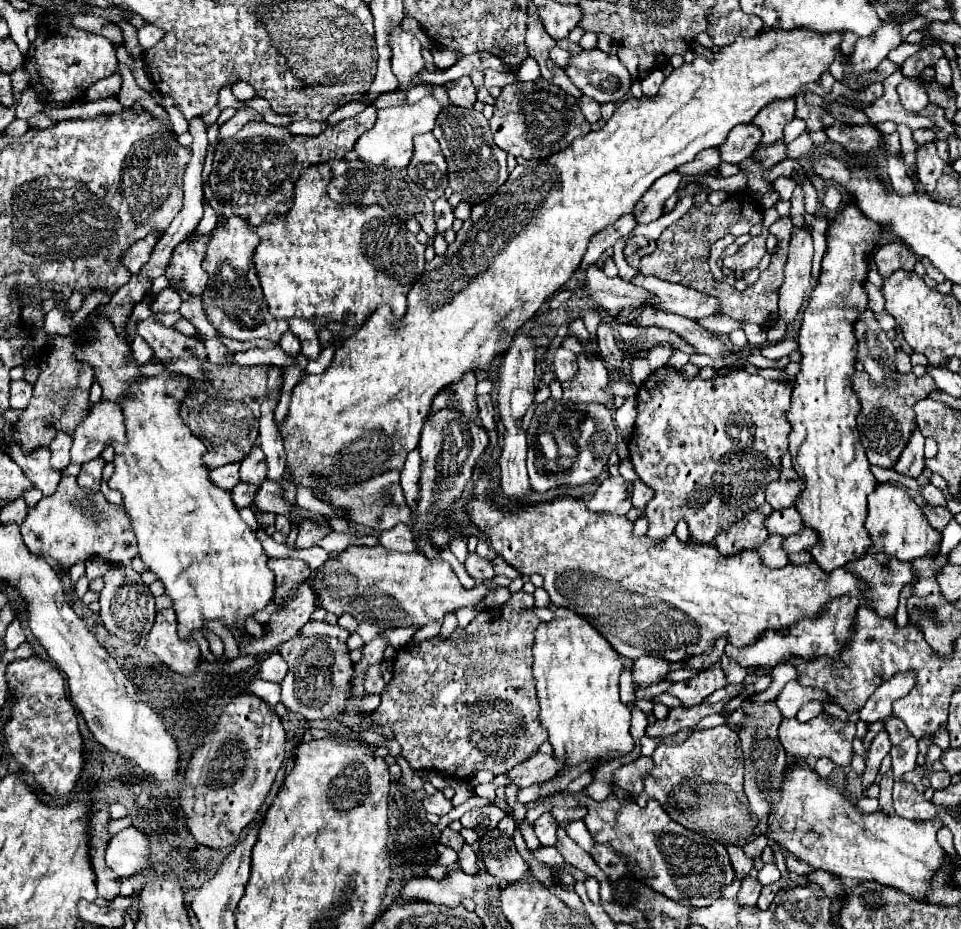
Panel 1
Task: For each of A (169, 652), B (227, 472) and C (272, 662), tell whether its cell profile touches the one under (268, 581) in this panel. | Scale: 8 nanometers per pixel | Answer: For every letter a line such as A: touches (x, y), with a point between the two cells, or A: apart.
A: touches (176, 627)
B: touches (216, 484)
C: apart

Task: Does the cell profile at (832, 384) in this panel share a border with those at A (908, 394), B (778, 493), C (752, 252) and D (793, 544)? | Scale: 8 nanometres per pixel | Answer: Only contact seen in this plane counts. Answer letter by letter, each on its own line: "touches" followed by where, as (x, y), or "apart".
A: touches (856, 420)
B: touches (805, 484)
C: apart
D: touches (817, 535)

